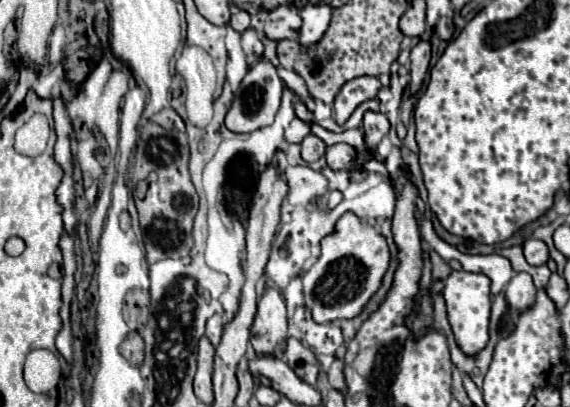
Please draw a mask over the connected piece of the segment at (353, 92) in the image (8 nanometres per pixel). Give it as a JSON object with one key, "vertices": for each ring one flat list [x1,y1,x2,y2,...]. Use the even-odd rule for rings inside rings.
{"vertices":[[359,76,355,80,349,80,339,90,339,96,335,96,335,104,333,104,335,122,343,124,361,102,375,98,379,88,381,88,381,82,375,76]]}

